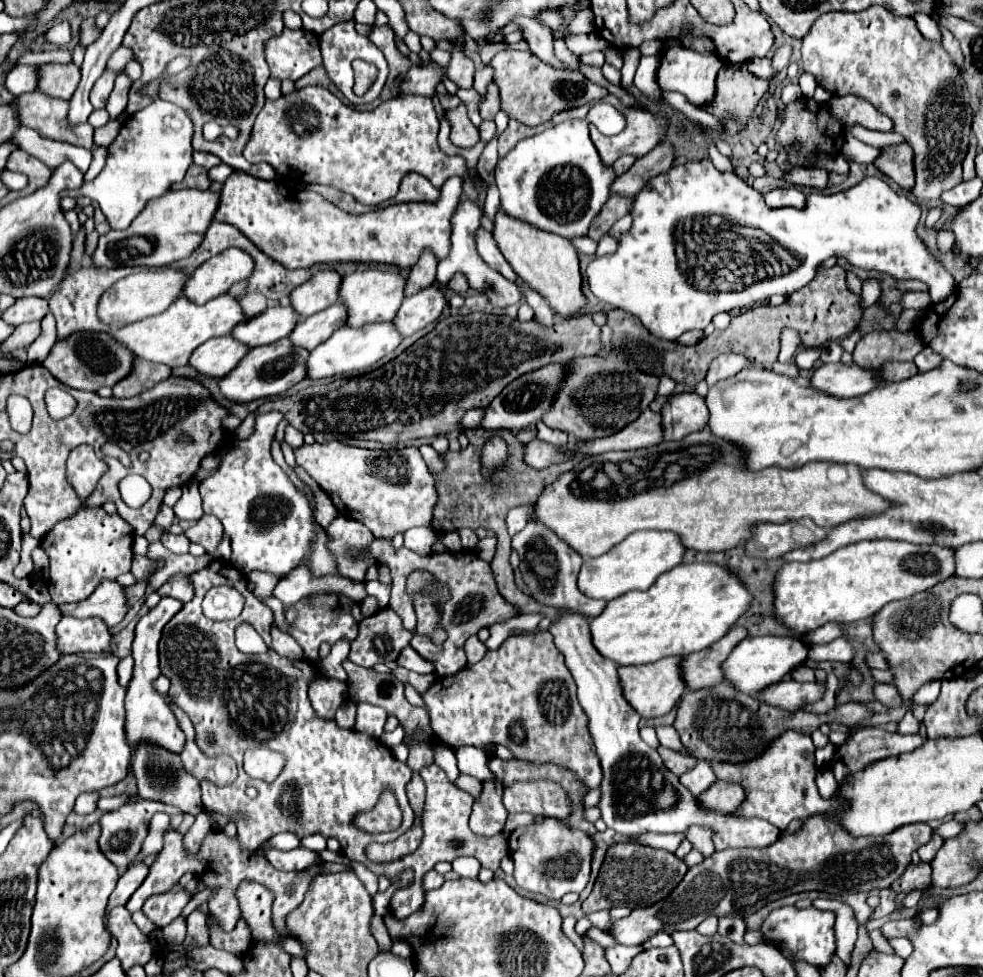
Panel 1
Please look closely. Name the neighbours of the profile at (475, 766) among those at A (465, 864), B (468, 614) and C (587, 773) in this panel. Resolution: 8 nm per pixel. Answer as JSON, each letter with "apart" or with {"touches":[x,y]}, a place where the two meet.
{"A":"apart","B":"apart","C":{"touches":[469,745]}}

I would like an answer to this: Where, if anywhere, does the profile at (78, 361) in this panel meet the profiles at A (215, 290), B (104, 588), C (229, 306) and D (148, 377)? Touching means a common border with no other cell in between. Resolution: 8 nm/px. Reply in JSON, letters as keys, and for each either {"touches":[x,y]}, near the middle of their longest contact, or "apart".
{"A":"apart","B":"apart","C":{"touches":[121,343]},"D":{"touches":[127,374]}}

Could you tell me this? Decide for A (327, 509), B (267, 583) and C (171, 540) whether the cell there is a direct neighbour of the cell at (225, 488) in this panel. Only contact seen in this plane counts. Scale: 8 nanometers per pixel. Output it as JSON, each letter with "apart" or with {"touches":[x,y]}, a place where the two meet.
{"A":{"touches":[315,519]},"B":{"touches":[264,572]},"C":"apart"}

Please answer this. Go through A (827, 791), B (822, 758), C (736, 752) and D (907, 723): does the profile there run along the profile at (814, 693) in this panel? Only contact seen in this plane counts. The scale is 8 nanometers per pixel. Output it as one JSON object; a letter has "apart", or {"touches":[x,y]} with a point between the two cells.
{"A":"apart","B":"apart","C":{"touches":[777,707]},"D":"apart"}

